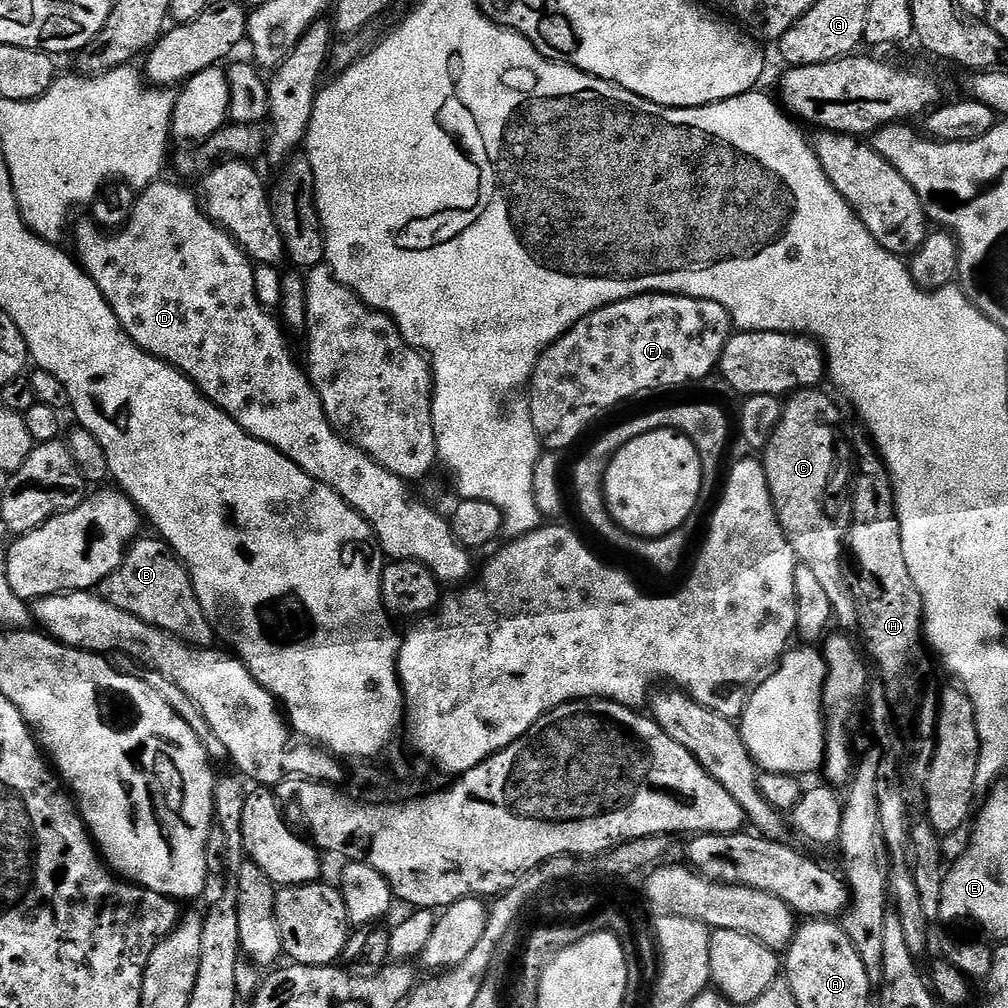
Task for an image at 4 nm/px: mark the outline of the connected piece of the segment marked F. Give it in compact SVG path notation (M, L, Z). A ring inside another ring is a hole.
M647 292L610 302L579 320L540 355L527 385L527 419L532 421L541 445L548 450L568 448L603 412L623 400L632 400L655 388L680 388L691 380L704 380L720 366L722 350L732 336L734 325L726 306L677 296L670 292Z

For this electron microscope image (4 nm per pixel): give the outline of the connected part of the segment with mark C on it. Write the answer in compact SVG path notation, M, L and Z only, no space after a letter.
M805 388L792 393L783 401L781 418L769 438L768 447L762 452L762 463L768 489L772 495L772 505L776 511L778 522L782 526L788 545L794 550L797 561L806 566L806 570L814 573L814 579L822 585L822 594L832 607L835 623L841 624L841 629L852 630L857 627L856 602L848 584L844 581L844 568L840 565L840 555L846 552L846 532L836 520L831 520L824 513L824 499L828 496L828 483L832 480L832 471L836 468L836 423L840 420L840 412L836 404L824 393L824 390Z

